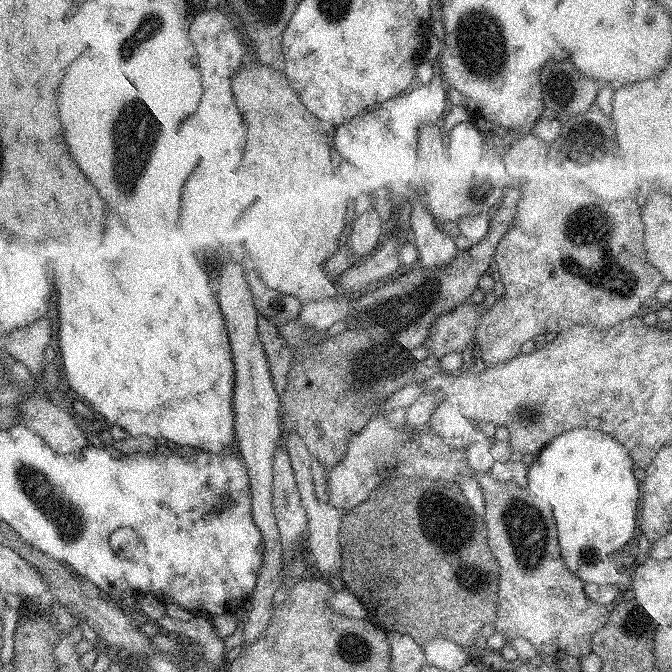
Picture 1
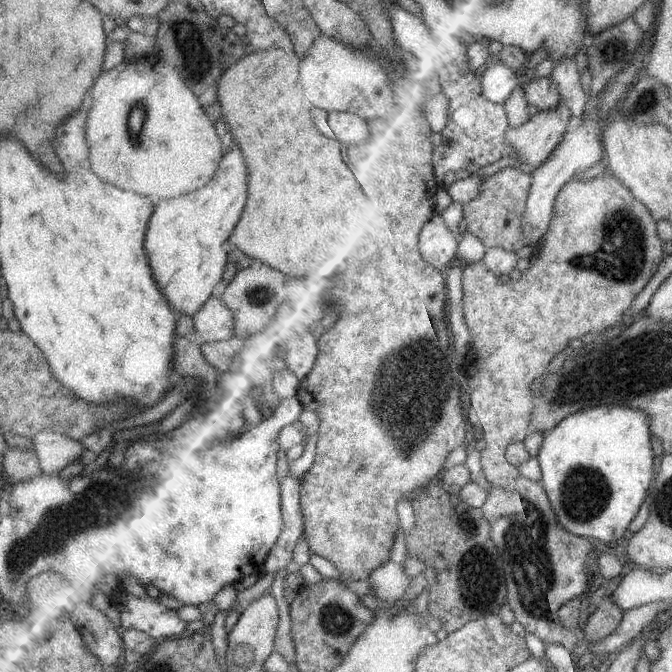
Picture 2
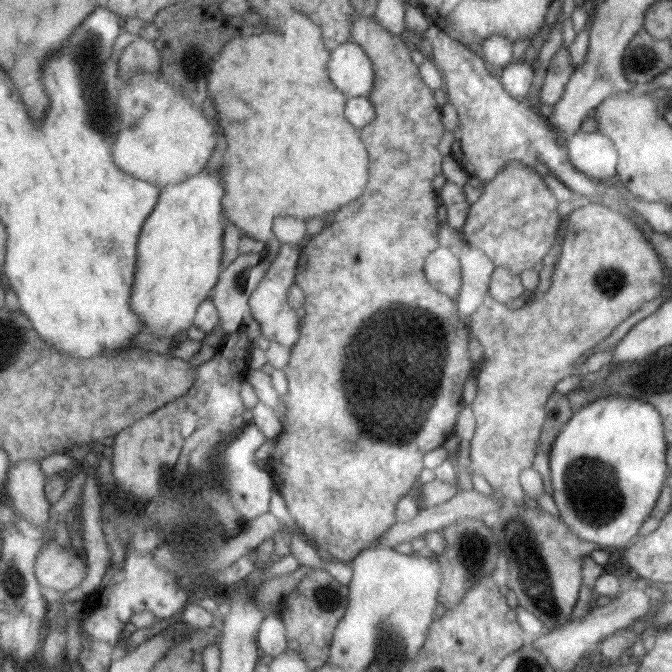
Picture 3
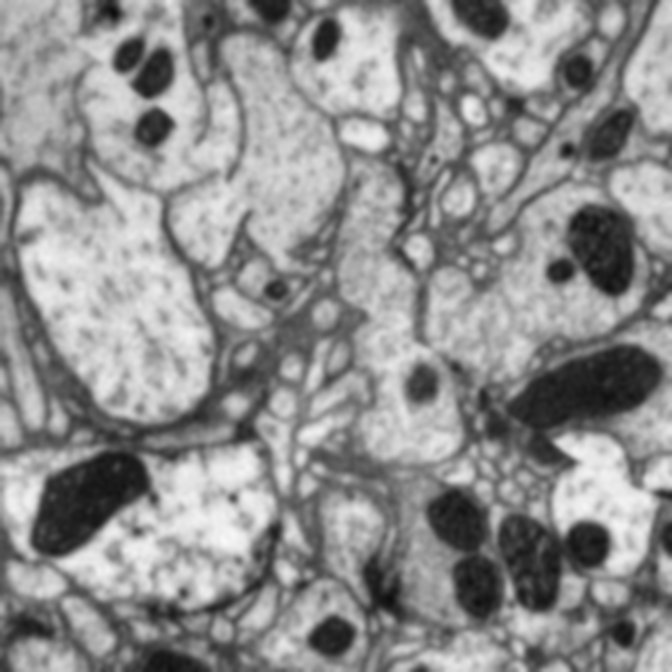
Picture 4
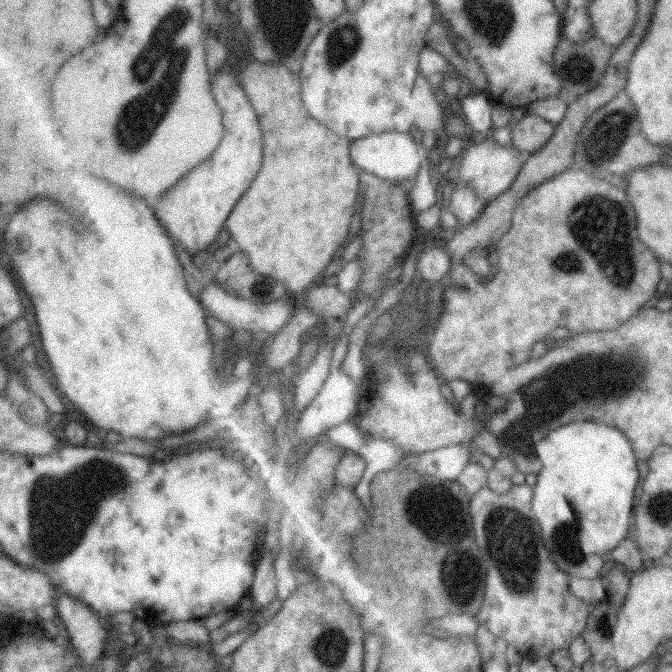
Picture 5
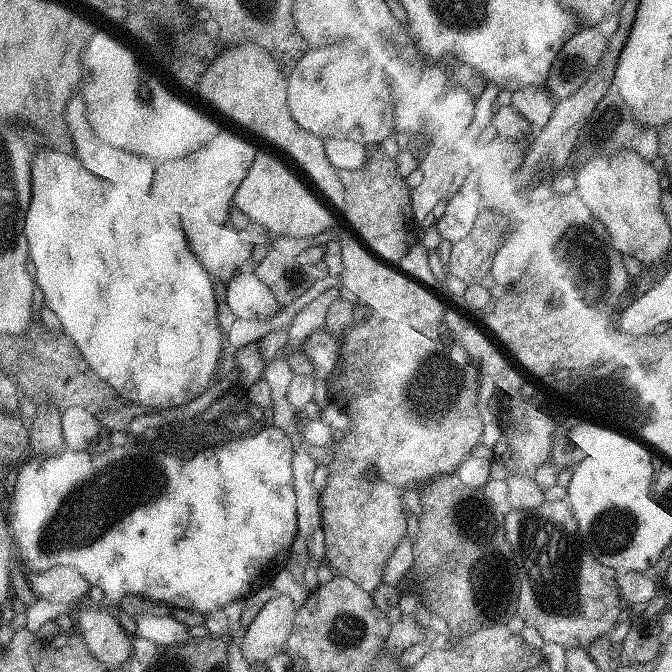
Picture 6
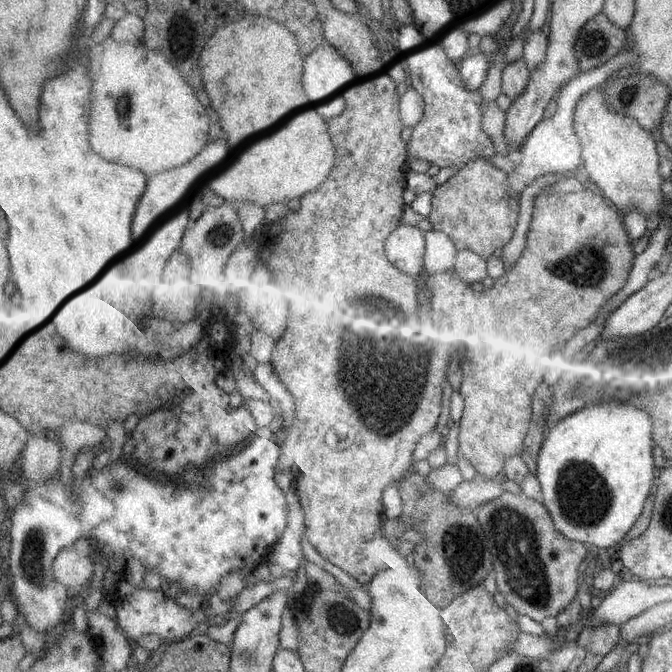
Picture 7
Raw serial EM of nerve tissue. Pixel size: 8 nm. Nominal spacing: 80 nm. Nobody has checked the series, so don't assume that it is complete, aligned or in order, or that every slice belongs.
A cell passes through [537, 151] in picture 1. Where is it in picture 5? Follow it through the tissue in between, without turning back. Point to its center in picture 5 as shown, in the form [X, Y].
[532, 133]

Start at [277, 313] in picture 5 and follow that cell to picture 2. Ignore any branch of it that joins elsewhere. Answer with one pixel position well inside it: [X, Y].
[215, 323]

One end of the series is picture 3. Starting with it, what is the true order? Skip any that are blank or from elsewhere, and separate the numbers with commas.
3, 7, 2, 6, 4, 5, 1

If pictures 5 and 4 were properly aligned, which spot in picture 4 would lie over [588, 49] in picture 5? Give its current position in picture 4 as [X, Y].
[582, 56]

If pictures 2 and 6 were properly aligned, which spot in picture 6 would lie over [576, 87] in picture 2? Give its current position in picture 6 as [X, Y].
[546, 103]

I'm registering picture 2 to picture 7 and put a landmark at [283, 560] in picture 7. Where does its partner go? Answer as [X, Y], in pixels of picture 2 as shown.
[280, 560]

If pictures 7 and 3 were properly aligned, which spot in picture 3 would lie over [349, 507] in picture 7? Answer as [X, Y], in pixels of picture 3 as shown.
[359, 512]

